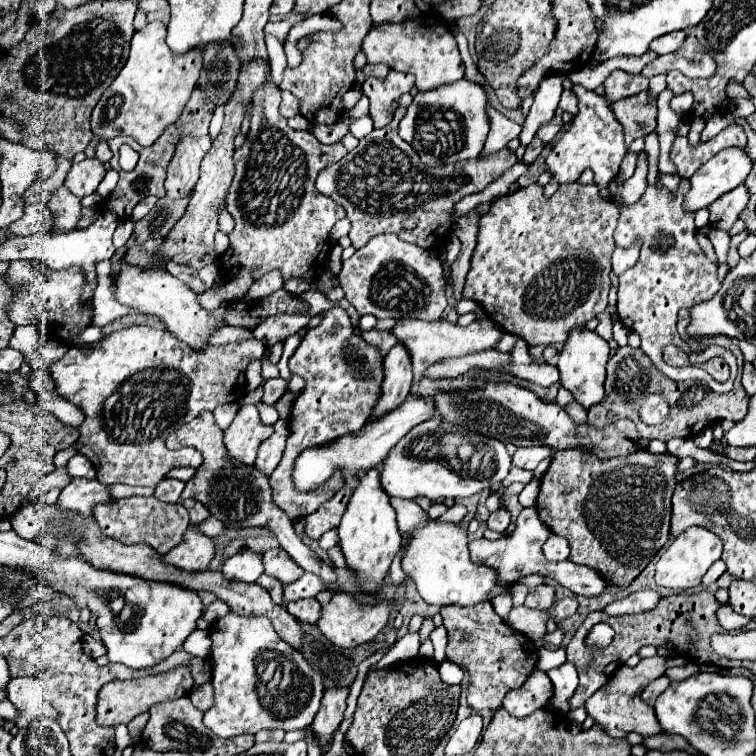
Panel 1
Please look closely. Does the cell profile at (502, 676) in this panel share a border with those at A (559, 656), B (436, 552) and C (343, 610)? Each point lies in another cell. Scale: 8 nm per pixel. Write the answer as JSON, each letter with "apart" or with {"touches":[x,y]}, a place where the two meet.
{"A":{"touches":[537,658]},"B":{"touches":[463,605]},"C":"apart"}

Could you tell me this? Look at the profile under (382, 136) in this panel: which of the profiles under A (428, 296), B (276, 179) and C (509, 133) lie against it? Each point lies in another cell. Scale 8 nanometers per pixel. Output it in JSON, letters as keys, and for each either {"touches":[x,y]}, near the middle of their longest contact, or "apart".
{"A":{"touches":[398,237]},"B":{"touches":[327,195]},"C":{"touches":[493,152]}}

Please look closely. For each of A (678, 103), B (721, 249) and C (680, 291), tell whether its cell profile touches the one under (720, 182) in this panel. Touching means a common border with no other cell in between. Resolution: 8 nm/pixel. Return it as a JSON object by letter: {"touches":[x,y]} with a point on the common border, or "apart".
{"A":"apart","B":"apart","C":{"touches":[683,199]}}

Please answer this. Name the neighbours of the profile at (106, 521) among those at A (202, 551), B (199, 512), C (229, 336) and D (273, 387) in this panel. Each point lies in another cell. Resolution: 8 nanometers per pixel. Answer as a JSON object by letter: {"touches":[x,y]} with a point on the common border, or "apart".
{"A":{"touches":[180,542]},"B":{"touches":[188,512]},"C":"apart","D":"apart"}

